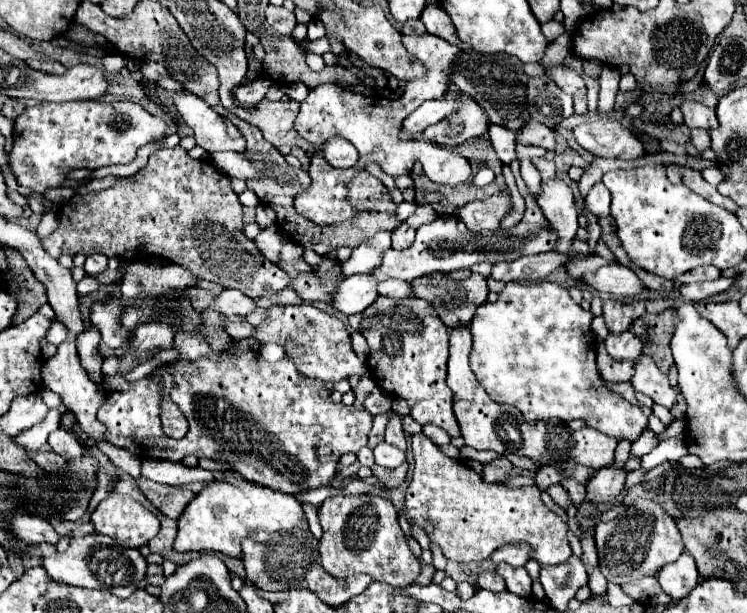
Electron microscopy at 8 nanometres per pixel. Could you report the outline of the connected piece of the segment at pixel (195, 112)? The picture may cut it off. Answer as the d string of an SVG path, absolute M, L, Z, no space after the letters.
M174 93L174 103L178 113L184 117L184 123L192 127L196 145L204 147L208 153L216 151L236 151L244 153L246 139L238 131L238 127L220 117L212 107L208 107L200 97L192 93Z

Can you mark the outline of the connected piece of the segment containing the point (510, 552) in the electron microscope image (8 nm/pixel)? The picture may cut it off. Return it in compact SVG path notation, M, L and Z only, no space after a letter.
M504 545L500 549L496 549L492 555L490 555L490 561L494 565L498 563L508 563L512 567L520 567L520 565L526 565L528 561L528 549L524 549L524 545Z

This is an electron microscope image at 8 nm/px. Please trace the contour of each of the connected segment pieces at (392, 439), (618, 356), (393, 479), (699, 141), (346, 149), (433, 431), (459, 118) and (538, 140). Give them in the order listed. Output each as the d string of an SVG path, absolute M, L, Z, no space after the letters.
M394 415L386 427L386 443L406 451L406 437L404 437L404 431L402 431L402 421L398 415Z
M624 331L620 335L610 333L604 341L608 355L614 361L636 361L642 353L642 341L634 337L630 331Z
M408 463L396 467L396 469L380 469L380 465L374 465L372 467L372 475L382 483L386 485L388 489L394 489L394 487L400 487L406 479L406 469L408 469Z
M704 129L692 131L692 145L698 149L698 153L702 153L704 149L708 149L710 147L710 135L708 135L708 131L704 131Z
M342 137L328 141L328 145L324 145L322 153L330 165L336 165L342 169L354 167L358 161L358 151L348 141L344 141Z
M424 425L424 435L430 437L438 447L444 447L450 443L450 435L444 429L434 427L434 425Z
M458 93L458 99L462 103L456 113L448 115L440 123L424 129L422 135L428 141L444 145L444 147L456 147L472 137L480 137L486 133L488 117L480 109L480 105L476 105L476 101L472 101L472 97L468 97L464 93Z
M530 119L528 121L528 129L524 129L524 133L516 133L516 139L524 145L536 145L536 147L544 147L548 151L556 149L556 139L554 139L554 131L548 129L544 123Z

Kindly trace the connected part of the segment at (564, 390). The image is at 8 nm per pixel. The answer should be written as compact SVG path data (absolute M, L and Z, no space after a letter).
M506 283L504 291L498 295L498 301L480 305L470 321L474 339L470 353L472 371L496 403L516 407L526 421L542 421L552 417L562 421L584 419L590 427L606 435L636 441L642 435L648 417L640 411L640 407L634 407L606 387L606 381L596 369L596 339L590 323L592 313L576 305L568 291L556 283Z

